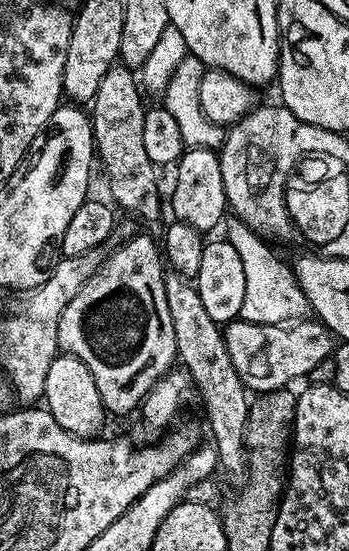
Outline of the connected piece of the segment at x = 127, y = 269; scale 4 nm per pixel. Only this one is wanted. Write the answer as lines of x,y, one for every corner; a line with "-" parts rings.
136,232
119,244
121,246
113,254
105,257
98,272
86,280
82,292
78,292
78,296
66,304
58,324
58,347
90,368
90,376
94,376
94,384
98,384
105,411
128,414
143,403
153,384
173,369
177,356
174,324
170,324
170,308
166,304
166,266
157,239
155,242
150,235

